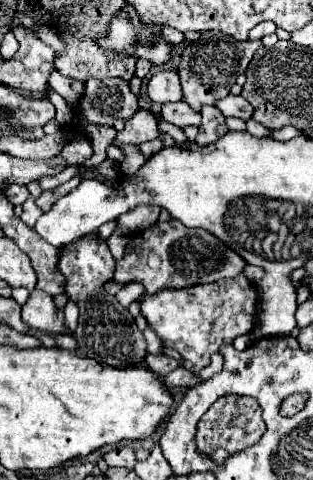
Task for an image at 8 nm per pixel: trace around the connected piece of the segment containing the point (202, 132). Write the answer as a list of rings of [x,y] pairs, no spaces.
[[[204,106],[202,108],[202,124],[198,126],[198,136],[196,136],[196,144],[198,146],[208,146],[214,144],[218,138],[222,138],[228,132],[226,126],[226,118],[224,114],[214,108],[214,106]]]

